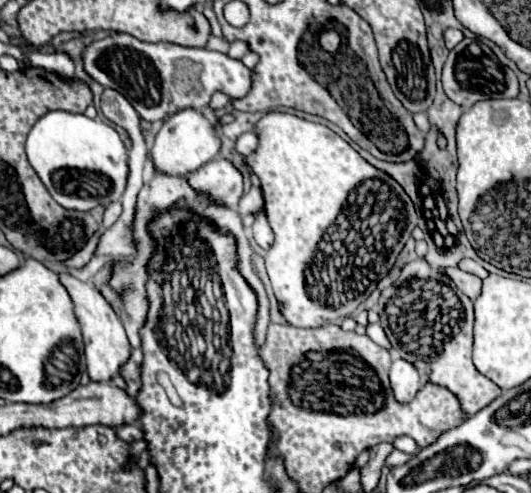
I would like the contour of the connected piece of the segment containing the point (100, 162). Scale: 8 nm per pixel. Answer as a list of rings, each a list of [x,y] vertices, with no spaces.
[[[51,111],[45,113],[31,129],[27,137],[27,157],[39,179],[43,181],[49,195],[65,209],[73,211],[91,211],[97,205],[109,205],[113,201],[119,201],[127,187],[127,175],[129,175],[129,155],[127,147],[121,141],[119,133],[103,123],[101,119],[89,119],[83,113],[67,113],[67,111]]]

